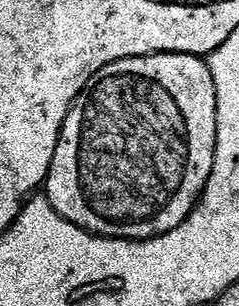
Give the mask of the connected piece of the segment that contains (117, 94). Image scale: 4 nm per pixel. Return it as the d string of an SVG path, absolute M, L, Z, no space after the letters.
M149 54L139 58L116 60L96 76L92 76L86 93L78 97L73 108L62 125L60 140L56 144L56 156L52 156L52 168L44 183L44 196L72 224L90 230L94 234L102 234L105 238L155 238L161 234L172 232L172 228L180 228L184 220L198 205L202 193L206 190L208 180L214 167L214 153L218 139L218 93L212 80L210 63L205 57L196 54Z

